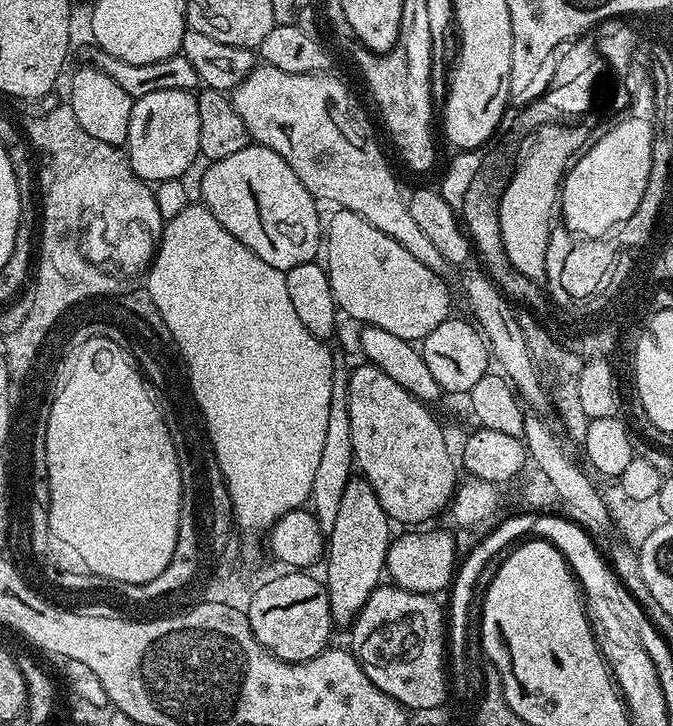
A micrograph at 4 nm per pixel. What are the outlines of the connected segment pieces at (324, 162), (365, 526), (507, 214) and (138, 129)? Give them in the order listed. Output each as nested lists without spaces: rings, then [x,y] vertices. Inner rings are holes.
[[[261,63],[252,69],[250,74],[246,74],[246,78],[236,88],[232,89],[230,99],[234,110],[238,110],[238,118],[242,118],[242,122],[246,122],[246,130],[249,137],[255,143],[266,146],[270,150],[274,150],[274,154],[278,154],[290,166],[290,170],[294,170],[294,174],[298,174],[298,182],[302,182],[302,186],[306,186],[306,190],[311,196],[315,196],[317,201],[324,202],[329,200],[330,203],[336,204],[343,211],[356,212],[366,222],[373,224],[378,230],[382,230],[382,234],[392,236],[402,246],[406,246],[406,250],[410,250],[410,254],[414,254],[414,258],[418,258],[418,262],[422,262],[422,266],[426,266],[430,270],[434,270],[434,274],[448,278],[451,272],[454,272],[453,265],[448,263],[446,258],[442,258],[439,250],[434,250],[434,242],[430,242],[430,238],[426,238],[426,234],[422,234],[422,229],[418,226],[418,222],[414,222],[414,218],[410,218],[410,210],[408,209],[408,201],[405,193],[400,193],[400,188],[396,185],[396,176],[392,173],[392,168],[388,165],[388,160],[384,157],[384,152],[380,149],[380,144],[376,141],[376,132],[372,129],[372,124],[368,121],[366,113],[360,109],[360,104],[354,97],[348,93],[348,88],[333,74],[321,74],[311,72],[310,74],[286,74],[286,70],[278,70],[274,66]]]
[[[353,478],[342,494],[342,506],[334,522],[334,530],[326,536],[326,561],[329,566],[327,582],[330,598],[330,614],[333,625],[351,626],[356,616],[366,606],[366,598],[374,589],[381,587],[387,562],[390,521],[382,510],[370,482],[363,478]]]
[[[572,122],[552,123],[540,124],[522,142],[516,159],[516,173],[510,178],[500,203],[502,246],[506,250],[506,258],[510,258],[510,266],[514,266],[518,274],[526,274],[526,278],[537,282],[543,281],[547,274],[547,246],[558,216],[564,177],[578,153],[590,140],[587,130],[575,128]]]
[[[156,90],[133,101],[127,130],[126,155],[140,180],[157,184],[181,179],[199,157],[198,106],[195,93],[182,90]]]

